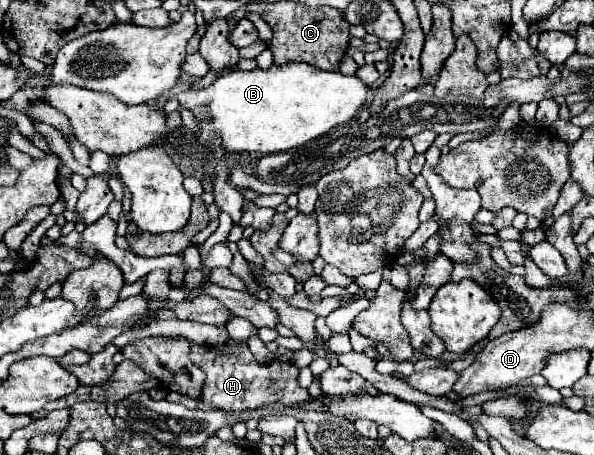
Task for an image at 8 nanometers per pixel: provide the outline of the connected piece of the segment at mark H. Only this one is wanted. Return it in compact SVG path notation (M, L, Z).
M228 341L222 347L202 347L192 343L190 359L206 373L202 401L212 409L228 409L228 411L242 411L242 409L256 409L264 403L284 403L294 405L302 401L310 401L306 389L298 385L298 367L292 361L278 361L274 359L268 365L258 365L248 349L246 343Z

